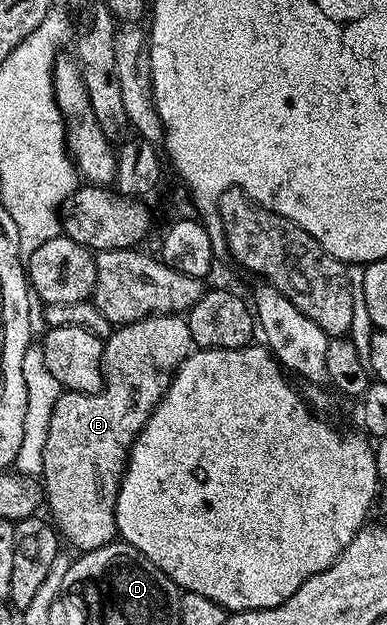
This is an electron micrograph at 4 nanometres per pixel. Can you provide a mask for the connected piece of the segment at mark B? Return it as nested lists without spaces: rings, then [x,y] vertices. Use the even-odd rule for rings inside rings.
[[[181,314],[176,315],[148,315],[145,319],[137,319],[135,323],[124,323],[115,326],[110,332],[109,339],[105,340],[105,347],[102,355],[102,369],[105,374],[105,383],[98,393],[80,393],[63,390],[62,395],[56,401],[56,409],[52,409],[52,421],[48,421],[48,441],[44,441],[44,465],[42,466],[41,482],[44,484],[44,499],[49,505],[49,514],[56,524],[57,530],[63,536],[70,538],[71,543],[79,547],[79,552],[95,551],[104,545],[115,542],[118,535],[116,525],[116,501],[118,491],[122,487],[122,474],[126,472],[126,461],[130,454],[130,446],[136,441],[136,437],[145,429],[147,421],[152,417],[152,413],[162,403],[162,398],[166,396],[166,391],[170,383],[174,380],[174,372],[178,370],[181,363],[195,350],[192,341],[192,333],[188,329],[185,318]]]

